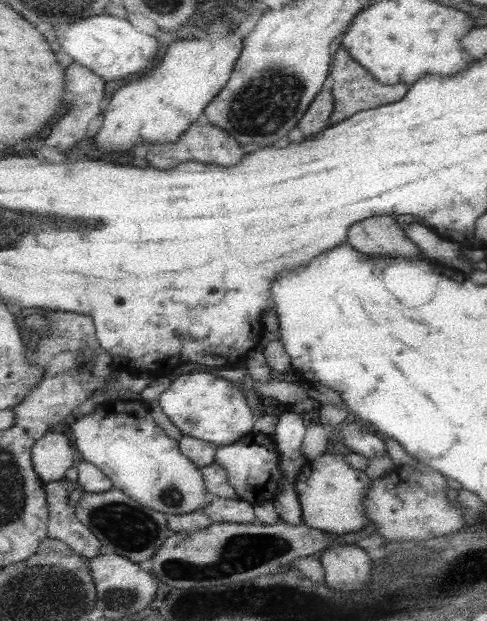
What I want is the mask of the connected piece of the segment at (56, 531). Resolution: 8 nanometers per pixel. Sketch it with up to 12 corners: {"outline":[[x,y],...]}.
{"outline":[[48,483],[48,536],[86,560],[102,542],[76,513],[86,490]]}

